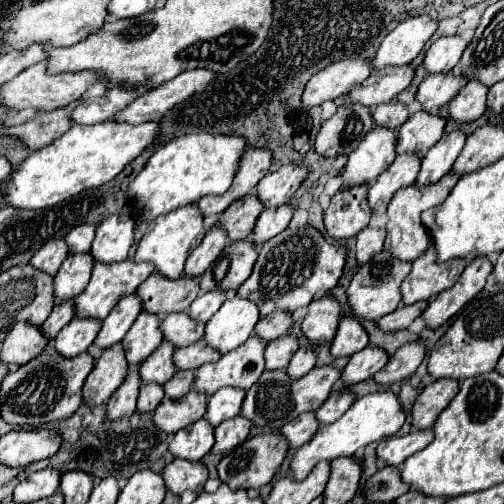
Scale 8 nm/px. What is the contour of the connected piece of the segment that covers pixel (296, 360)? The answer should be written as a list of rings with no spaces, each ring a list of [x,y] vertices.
[[[304,344],[292,358],[292,362],[288,364],[288,376],[290,378],[300,378],[306,372],[310,372],[316,366],[316,352],[312,344]]]

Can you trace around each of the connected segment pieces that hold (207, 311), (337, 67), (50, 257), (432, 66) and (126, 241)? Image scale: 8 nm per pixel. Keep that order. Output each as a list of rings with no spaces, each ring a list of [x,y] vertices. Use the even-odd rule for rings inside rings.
[[[204,292],[192,302],[188,314],[200,322],[208,322],[212,314],[216,314],[216,310],[224,304],[224,300],[226,300],[226,292]]]
[[[348,58],[330,64],[314,74],[304,90],[304,106],[320,106],[326,100],[334,100],[348,94],[356,84],[364,82],[372,74],[370,58]]]
[[[64,238],[60,240],[52,240],[48,244],[44,244],[30,260],[30,264],[42,272],[48,272],[48,274],[56,274],[60,264],[66,260],[68,256],[68,246],[64,242]]]
[[[462,36],[438,38],[424,56],[426,70],[430,74],[434,74],[434,72],[450,72],[458,64],[458,60],[464,54],[466,46],[468,46],[468,40],[464,40]]]
[[[130,210],[116,212],[108,216],[96,230],[96,238],[92,244],[92,254],[96,262],[118,262],[126,260],[130,246],[134,244],[134,216]]]

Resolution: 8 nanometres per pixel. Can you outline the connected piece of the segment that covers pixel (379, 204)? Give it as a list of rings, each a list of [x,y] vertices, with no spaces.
[[[398,154],[396,160],[370,186],[368,202],[372,210],[386,212],[386,206],[392,200],[394,192],[402,186],[410,186],[416,182],[420,164],[422,164],[422,158],[418,158],[416,154]]]

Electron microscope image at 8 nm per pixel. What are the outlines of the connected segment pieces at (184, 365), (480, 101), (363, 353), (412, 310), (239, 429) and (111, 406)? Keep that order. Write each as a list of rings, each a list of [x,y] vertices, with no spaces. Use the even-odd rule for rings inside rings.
[[[198,340],[196,344],[190,344],[188,348],[178,348],[174,352],[174,364],[178,370],[198,370],[206,362],[220,360],[220,352],[212,352],[204,340]]]
[[[470,80],[458,94],[456,98],[450,100],[450,116],[464,124],[464,122],[474,122],[480,116],[488,112],[486,106],[486,94],[488,86],[486,84],[476,84],[476,80]]]
[[[366,346],[358,354],[350,356],[346,368],[342,370],[342,380],[346,386],[358,384],[358,382],[374,376],[374,372],[382,370],[386,366],[386,362],[388,362],[388,352],[384,348]]]
[[[426,300],[424,304],[410,304],[410,306],[402,304],[402,306],[396,308],[394,312],[382,316],[382,318],[378,320],[378,326],[380,326],[382,330],[386,330],[386,332],[404,330],[404,328],[408,328],[408,326],[414,322],[414,318],[418,318],[418,316],[426,310],[426,306],[428,306],[428,300]]]
[[[236,416],[230,420],[224,420],[222,424],[216,426],[216,444],[212,452],[230,452],[238,444],[242,444],[248,434],[250,434],[252,422],[246,420],[244,416]]]
[[[132,370],[124,378],[122,386],[108,400],[108,418],[110,420],[130,416],[136,410],[136,396],[138,396],[140,386],[142,386],[142,380],[138,376],[138,370]]]

